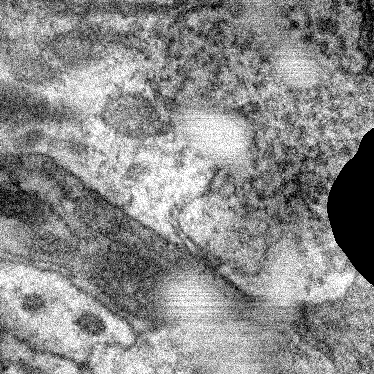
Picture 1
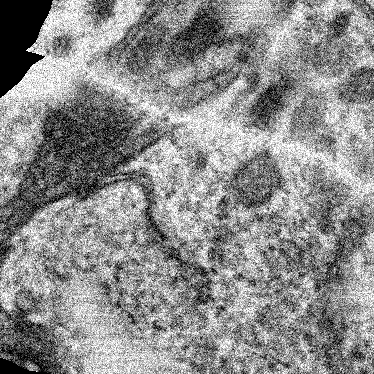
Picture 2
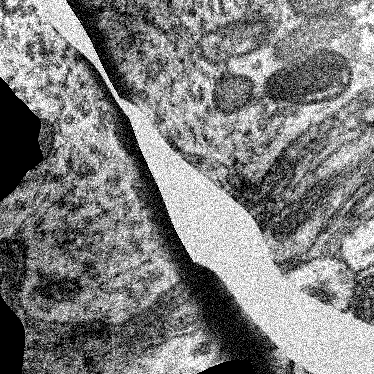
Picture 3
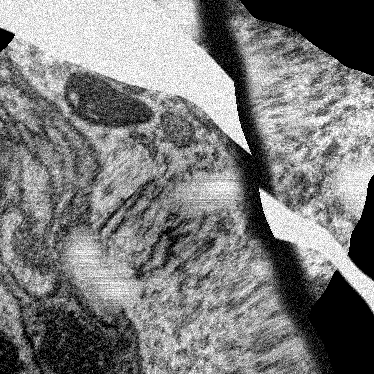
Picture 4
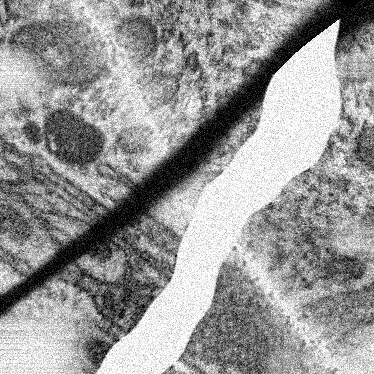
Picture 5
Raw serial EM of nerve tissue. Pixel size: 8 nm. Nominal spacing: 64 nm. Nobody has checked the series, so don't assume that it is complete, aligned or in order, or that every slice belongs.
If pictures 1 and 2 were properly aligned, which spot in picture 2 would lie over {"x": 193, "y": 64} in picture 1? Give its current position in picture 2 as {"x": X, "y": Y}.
{"x": 268, "y": 263}

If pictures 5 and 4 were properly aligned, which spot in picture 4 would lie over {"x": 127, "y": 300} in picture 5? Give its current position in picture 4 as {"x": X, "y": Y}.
{"x": 50, "y": 324}

